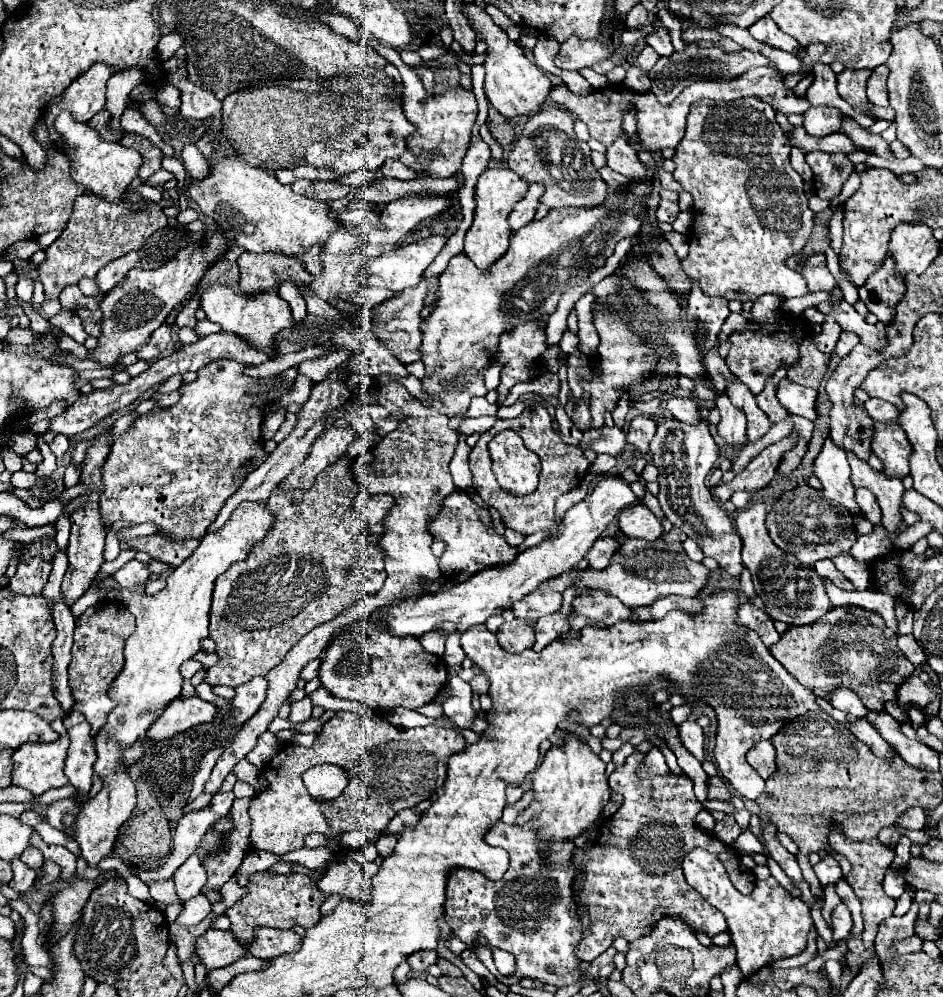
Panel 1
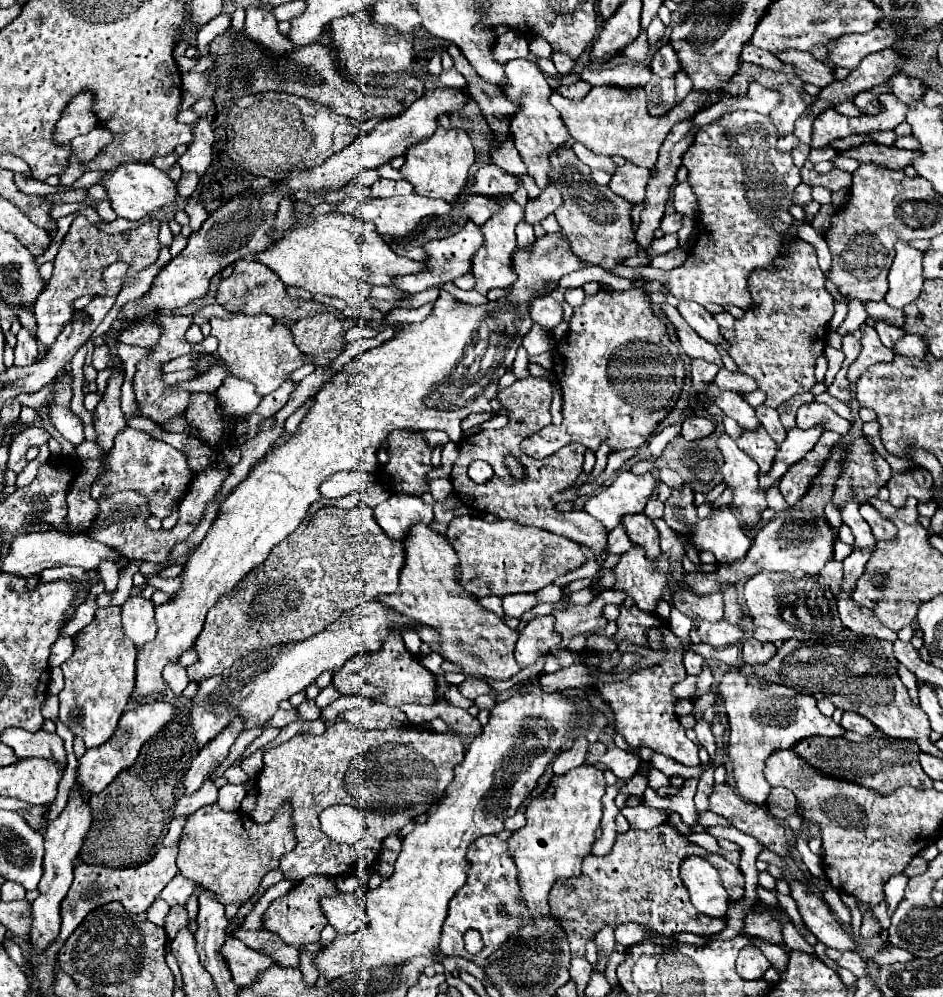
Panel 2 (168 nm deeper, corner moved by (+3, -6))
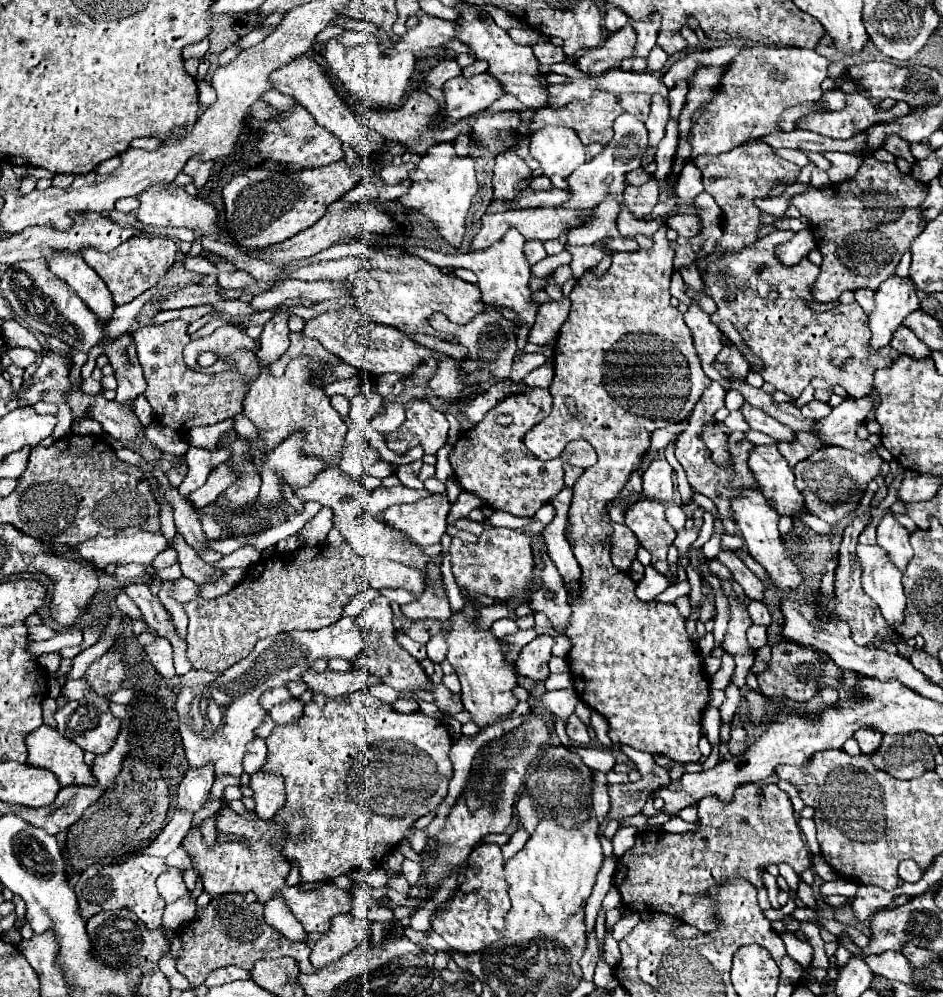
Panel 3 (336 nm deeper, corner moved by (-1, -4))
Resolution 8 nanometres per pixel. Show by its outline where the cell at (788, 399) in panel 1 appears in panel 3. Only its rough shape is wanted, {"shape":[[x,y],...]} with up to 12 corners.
{"shape":[[818,400],[802,406],[802,414],[812,420],[828,416],[830,408]]}

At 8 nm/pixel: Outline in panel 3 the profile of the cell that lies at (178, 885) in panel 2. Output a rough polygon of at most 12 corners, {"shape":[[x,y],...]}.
{"shape":[[170,868],[156,880],[166,902],[188,892],[182,868]]}

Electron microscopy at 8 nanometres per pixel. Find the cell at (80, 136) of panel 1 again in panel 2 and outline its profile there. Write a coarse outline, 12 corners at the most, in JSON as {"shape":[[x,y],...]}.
{"shape":[[120,164],[100,186],[112,210],[140,220],[176,202],[154,164]]}

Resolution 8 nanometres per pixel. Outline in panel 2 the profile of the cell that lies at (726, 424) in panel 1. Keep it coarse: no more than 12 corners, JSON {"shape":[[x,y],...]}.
{"shape":[[726,432],[716,444],[722,478],[734,490],[732,506],[744,524],[760,522],[766,508],[758,464]]}

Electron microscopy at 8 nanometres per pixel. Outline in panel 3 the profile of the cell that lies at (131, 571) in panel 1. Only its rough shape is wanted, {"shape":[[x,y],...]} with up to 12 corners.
{"shape":[[166,638],[144,648],[164,678],[174,678],[172,646]]}

